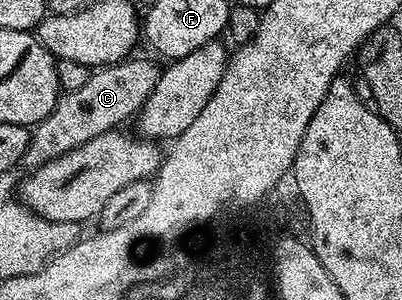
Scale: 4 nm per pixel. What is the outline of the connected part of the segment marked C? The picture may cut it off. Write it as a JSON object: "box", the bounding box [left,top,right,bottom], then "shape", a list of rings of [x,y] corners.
{"box":[23,58,162,170],"shape":[[[129,58],[120,64],[97,68],[78,90],[63,93],[54,110],[50,110],[50,114],[31,129],[28,149],[24,151],[23,167],[26,166],[28,170],[41,168],[46,162],[90,142],[90,138],[98,138],[98,134],[119,129],[123,120],[131,116],[133,119],[159,82],[162,71],[161,65],[155,64],[155,59],[136,59]]]}

